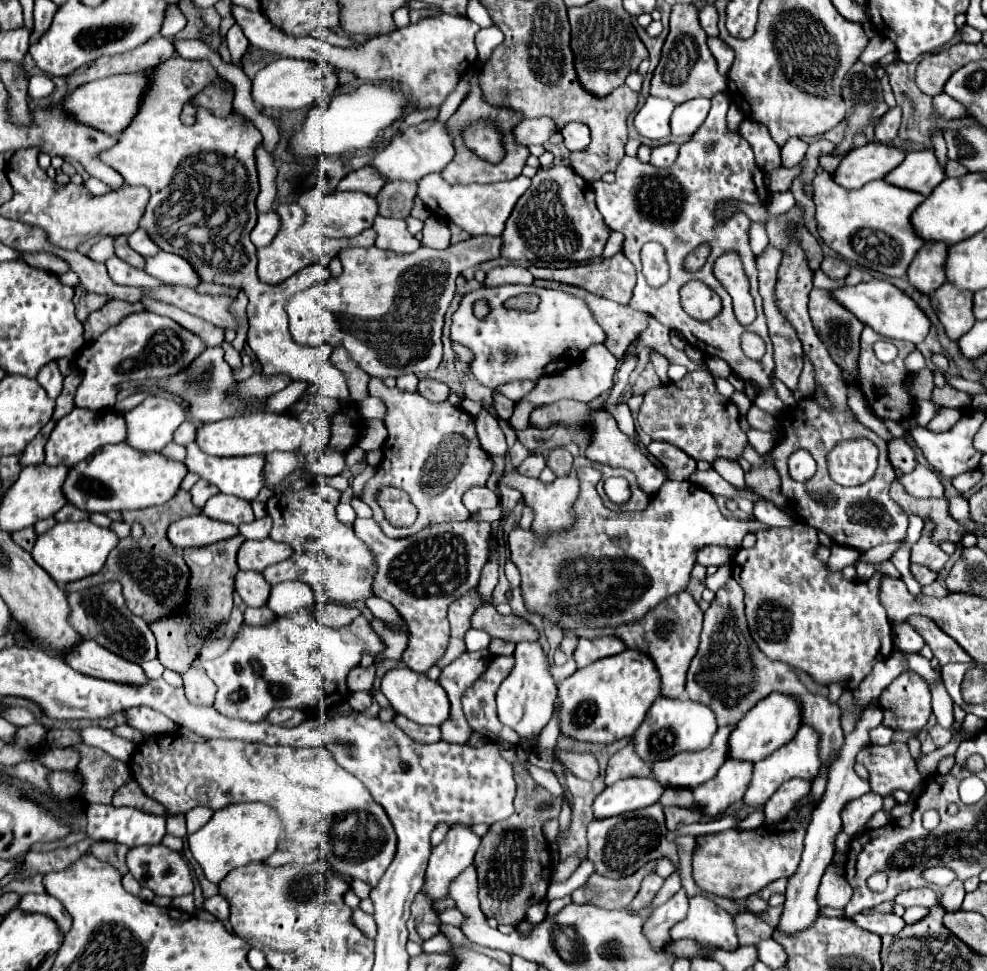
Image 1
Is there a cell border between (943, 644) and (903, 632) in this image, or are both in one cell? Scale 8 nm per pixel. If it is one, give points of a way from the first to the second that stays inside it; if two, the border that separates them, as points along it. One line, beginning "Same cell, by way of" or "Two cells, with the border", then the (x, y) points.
Two cells, with the border (907, 622), (911, 623), (916, 628), (916, 631), (920, 633), (921, 638), (924, 638), (925, 643)

